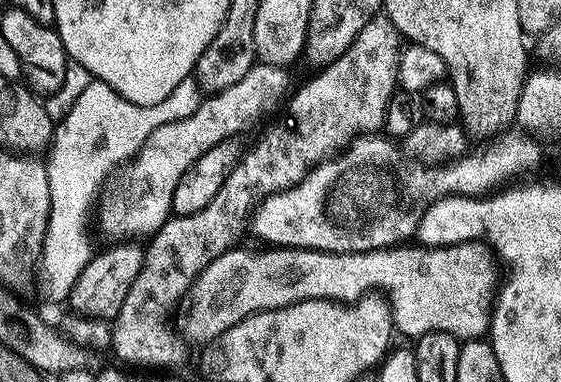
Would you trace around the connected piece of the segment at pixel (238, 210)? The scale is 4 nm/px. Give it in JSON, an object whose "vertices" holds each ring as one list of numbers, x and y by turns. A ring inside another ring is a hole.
{"vertices":[[375,16,368,24,364,24,364,28,360,32,360,36,356,36,356,40,346,51,341,54,335,62,327,62,321,69,322,74,316,78,310,79,304,86,300,87,298,91,295,89,293,93,289,95,288,105,285,107,286,115,275,124,271,130,266,130,262,134,262,139,251,148,250,151,241,155,240,161,232,168,232,172,228,172,228,178,224,180,224,186,220,188,220,192,216,192,216,196,212,196,212,204,208,204,208,208,200,208,200,212,192,212,192,216,171,216,167,218,166,223,159,228,157,232,149,239,150,246,145,247,146,255,144,256,144,264,140,268,140,272,136,275,136,280,132,280,132,288,128,288,128,297,125,298,123,306,120,308,120,312,113,318,112,325,114,328,114,344,112,347,112,354,115,354,122,362,131,362,134,366,172,366,185,360,186,349,188,349,187,343,182,341,179,337,176,337,166,331,166,313,170,308,174,307,185,297,186,291,190,289,191,283,198,278,198,273,204,268,208,268,208,264,212,264,212,260,216,260,226,250,235,249,239,245,238,237,241,236,242,230,247,227,248,219,255,206,262,201,263,198,267,198,270,194,275,194,281,190,287,190,292,188,300,180,304,180,304,176,313,167,317,166,319,162,326,161,336,151,339,151,342,147,345,147,352,139,360,136,364,133,378,132,383,129,386,121,386,109,390,103,390,98,395,94,396,87,398,86,398,55,400,53,400,35,396,27,390,22,389,18,385,16]]}

